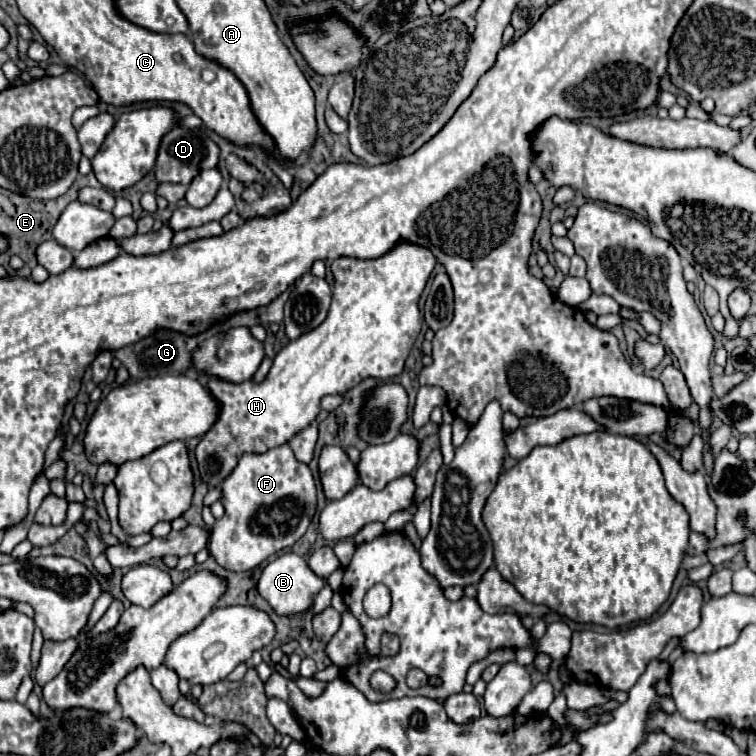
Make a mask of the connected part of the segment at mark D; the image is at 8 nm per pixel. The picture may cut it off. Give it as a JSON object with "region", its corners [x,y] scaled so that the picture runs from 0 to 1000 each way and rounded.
{"region":[[[229,168],[213,184],[202,226],[205,226],[208,242],[239,242],[239,245],[250,245],[255,239],[255,234],[266,224],[282,224],[282,221],[287,221],[287,213],[290,213],[290,194],[274,181],[274,176],[269,171]]]}

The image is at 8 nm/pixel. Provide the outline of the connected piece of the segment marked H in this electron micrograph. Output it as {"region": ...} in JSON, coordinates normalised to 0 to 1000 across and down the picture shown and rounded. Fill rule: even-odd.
{"region":[[[525,321],[522,329],[509,335],[501,343],[480,345],[467,340],[448,340],[438,348],[438,361],[443,366],[440,377],[440,398],[433,422],[414,438],[398,443],[390,451],[382,451],[361,475],[361,483],[351,499],[351,504],[337,507],[300,507],[290,504],[287,499],[276,499],[274,515],[290,533],[287,560],[266,578],[263,589],[258,591],[258,607],[263,618],[266,636],[282,647],[290,644],[300,631],[303,623],[313,615],[313,607],[321,599],[351,599],[361,591],[380,586],[393,570],[403,567],[425,544],[425,528],[430,522],[446,522],[467,515],[485,499],[517,501],[525,499],[533,485],[536,475],[557,438],[557,417],[554,417],[554,393],[562,382],[562,374],[578,351],[575,337],[554,324],[544,321]]]}

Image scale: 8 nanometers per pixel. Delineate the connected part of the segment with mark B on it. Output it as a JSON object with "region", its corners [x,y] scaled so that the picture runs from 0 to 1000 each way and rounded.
{"region":[[[377,731],[377,734],[369,734],[364,742],[358,742],[348,753],[343,771],[340,771],[340,782],[364,806],[364,811],[388,813],[388,811],[406,808],[427,774],[430,774],[430,769],[409,753],[409,747],[401,737],[396,737],[393,731]]]}

